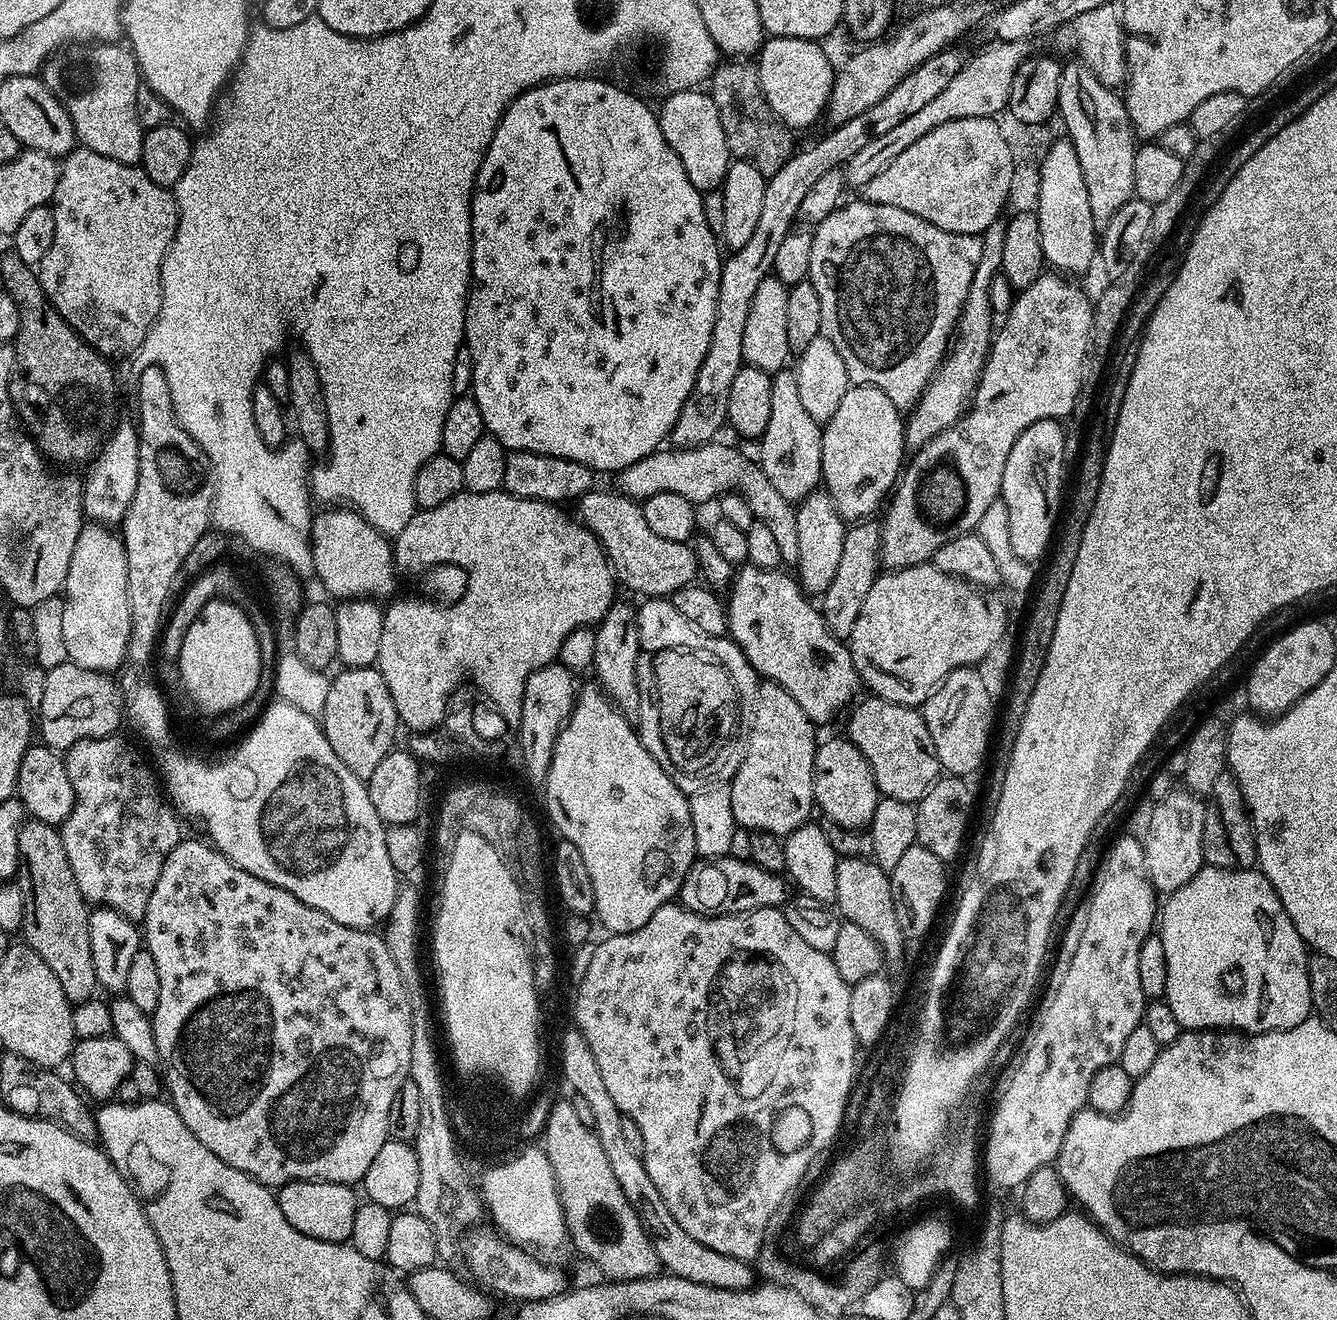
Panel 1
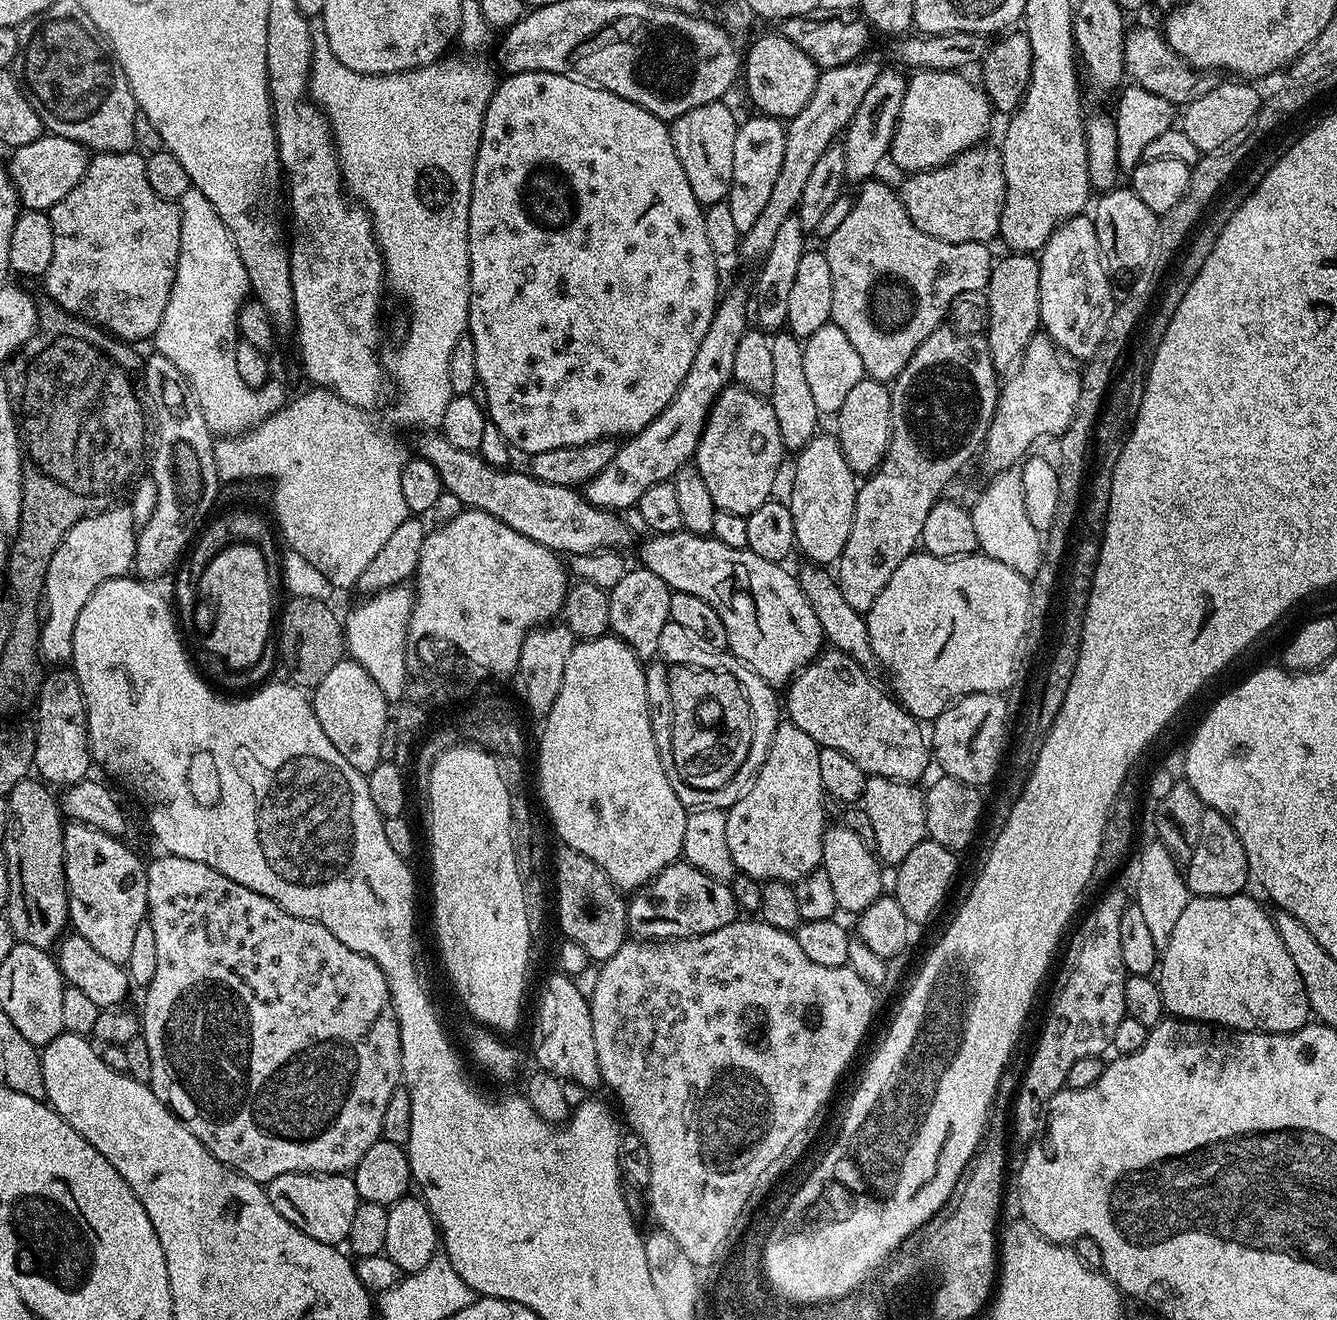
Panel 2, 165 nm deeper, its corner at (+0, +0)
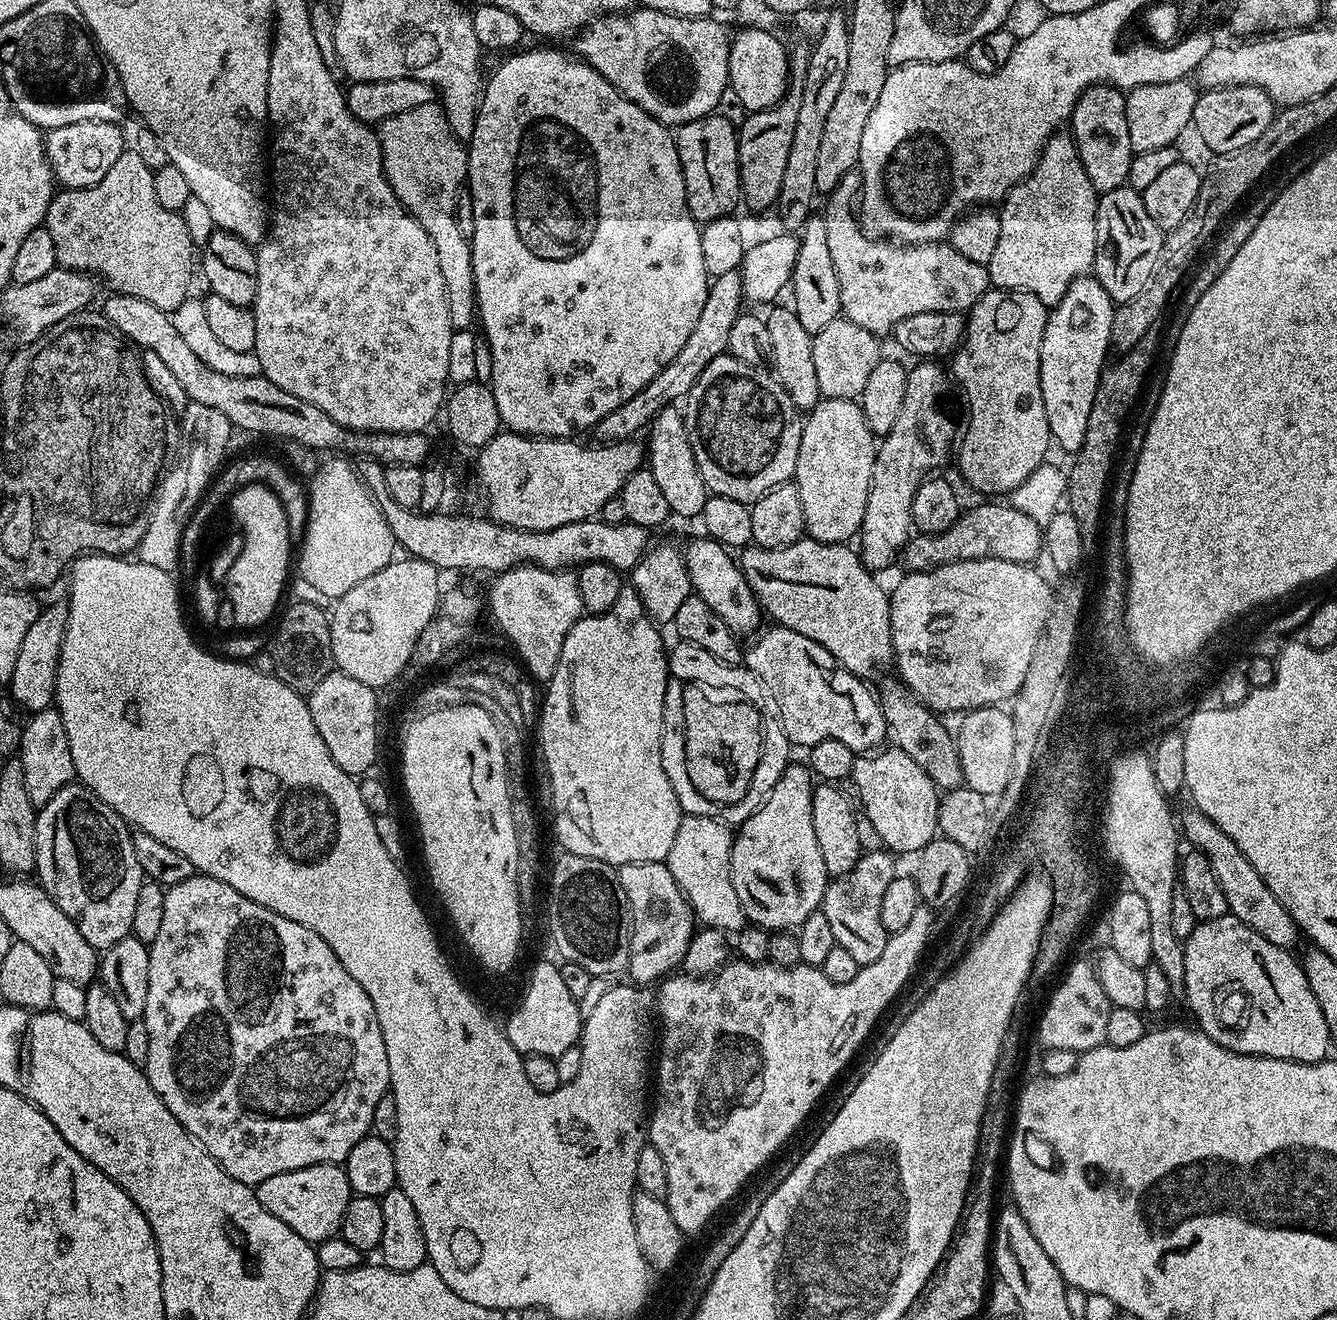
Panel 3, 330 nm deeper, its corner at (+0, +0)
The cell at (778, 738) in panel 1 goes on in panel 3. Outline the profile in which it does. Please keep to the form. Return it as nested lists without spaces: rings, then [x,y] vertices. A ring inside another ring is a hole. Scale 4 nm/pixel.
[[[789,763],[756,812],[735,829],[730,878],[745,921],[769,933],[792,932],[824,903],[829,875],[814,834],[814,777],[803,763]]]

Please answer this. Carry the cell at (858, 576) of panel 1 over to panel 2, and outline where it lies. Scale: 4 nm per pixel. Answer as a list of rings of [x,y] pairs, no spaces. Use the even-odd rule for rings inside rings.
[[[937,330],[926,337],[922,342],[922,346],[918,346],[918,350],[914,350],[910,362],[906,362],[904,369],[896,375],[895,380],[891,381],[892,433],[890,434],[888,449],[880,467],[865,479],[868,480],[865,484],[863,481],[856,489],[856,505],[854,506],[854,518],[850,526],[850,538],[846,538],[846,546],[842,550],[838,561],[838,569],[840,568],[838,579],[842,590],[842,598],[846,598],[846,602],[854,610],[858,610],[861,614],[866,614],[870,610],[870,606],[874,606],[874,598],[878,598],[878,594],[882,594],[882,586],[886,586],[886,582],[890,582],[890,574],[894,574],[894,570],[898,570],[898,566],[902,566],[902,562],[907,556],[913,555],[917,551],[918,541],[922,534],[922,526],[926,526],[926,514],[930,514],[930,510],[936,505],[937,500],[941,499],[943,492],[940,491],[967,466],[968,459],[975,452],[977,455],[981,451],[988,433],[988,427],[992,421],[992,415],[996,409],[996,400],[1000,397],[996,376],[998,376],[998,370],[992,364],[988,341],[983,335],[963,336],[951,330]]]

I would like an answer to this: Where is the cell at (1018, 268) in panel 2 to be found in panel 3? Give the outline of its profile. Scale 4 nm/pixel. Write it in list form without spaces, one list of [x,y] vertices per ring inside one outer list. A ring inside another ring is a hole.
[[[989,290],[978,298],[978,302],[967,313],[966,335],[962,346],[951,357],[951,379],[968,399],[968,429],[965,432],[963,429],[958,444],[960,472],[974,491],[988,495],[985,497],[995,497],[992,496],[995,492],[1012,493],[1018,485],[1026,482],[1026,478],[1030,478],[1030,474],[1034,474],[1038,465],[1045,463],[1050,433],[1046,422],[1046,406],[1042,402],[1040,351],[1049,311],[1049,305],[1029,292]]]

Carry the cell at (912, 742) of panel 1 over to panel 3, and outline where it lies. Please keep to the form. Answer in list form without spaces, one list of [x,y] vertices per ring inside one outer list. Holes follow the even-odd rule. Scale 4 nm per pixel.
[[[765,627],[755,637],[757,640],[752,645],[747,645],[742,663],[760,679],[763,691],[777,702],[774,712],[777,717],[780,716],[778,723],[790,744],[801,744],[804,750],[811,750],[823,740],[837,740],[850,746],[850,750],[857,754],[868,754],[879,749],[888,740],[888,727],[877,693],[873,689],[871,692],[861,677],[837,664],[834,654],[830,654],[826,646],[818,646],[818,642],[810,642],[810,638],[805,638],[803,634],[789,628],[771,627]]]

